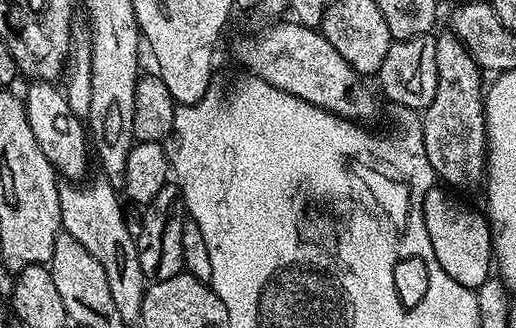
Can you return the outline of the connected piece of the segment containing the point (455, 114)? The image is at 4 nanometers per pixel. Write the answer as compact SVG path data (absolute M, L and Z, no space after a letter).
M454 33L439 34L435 45L437 46L438 86L433 102L421 114L423 149L440 181L445 180L446 182L443 182L446 185L471 186L484 179L486 169L486 119L484 118L483 85L481 86L483 72L476 60L469 55L467 48L456 39Z

